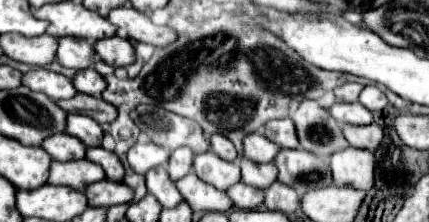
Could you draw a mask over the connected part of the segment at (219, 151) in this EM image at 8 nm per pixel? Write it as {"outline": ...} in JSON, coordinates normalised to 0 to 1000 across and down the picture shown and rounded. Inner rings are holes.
{"outline":[[[494,608],[490,617],[490,653],[494,653],[494,689],[503,689],[508,707],[517,707],[527,725],[550,725],[555,716],[550,662],[522,608]]]}

